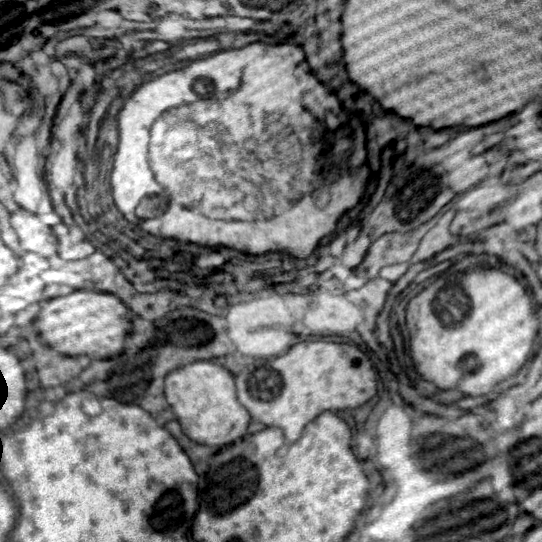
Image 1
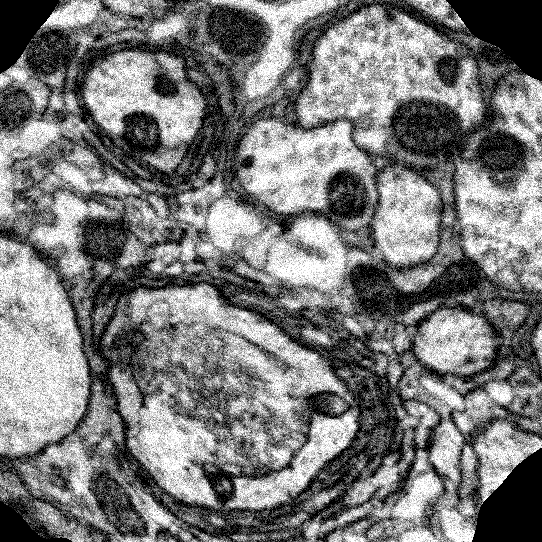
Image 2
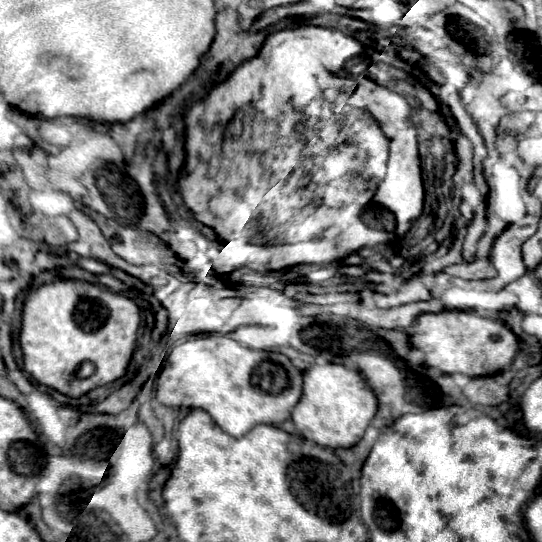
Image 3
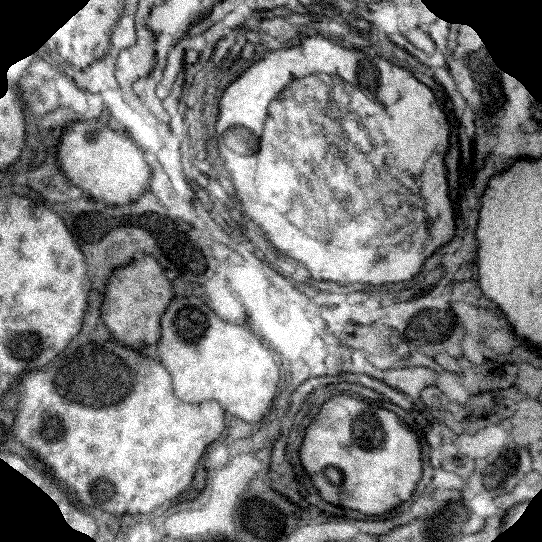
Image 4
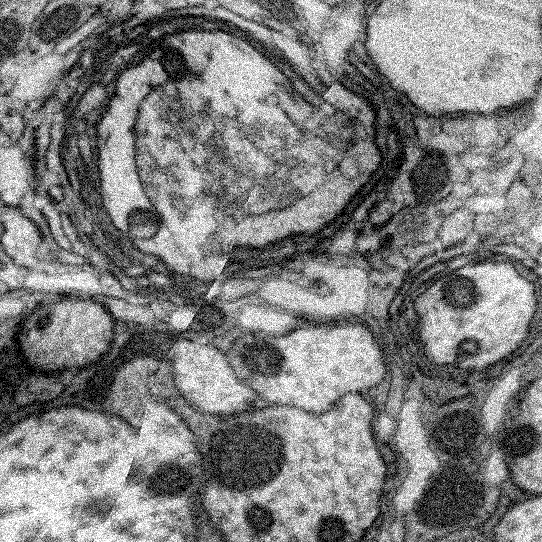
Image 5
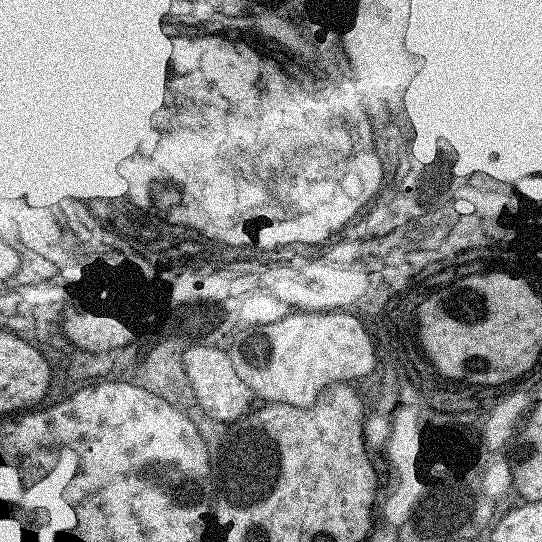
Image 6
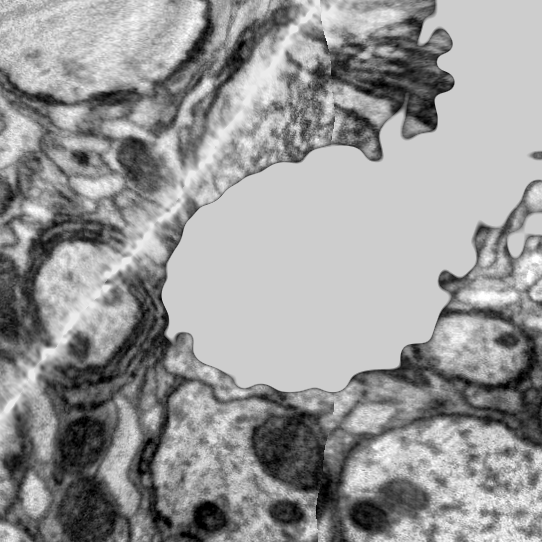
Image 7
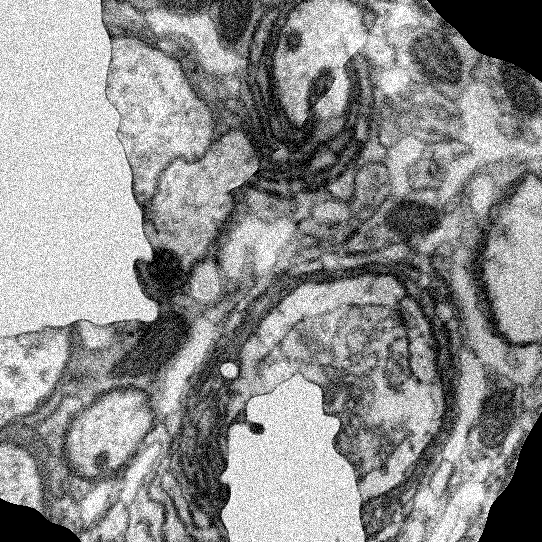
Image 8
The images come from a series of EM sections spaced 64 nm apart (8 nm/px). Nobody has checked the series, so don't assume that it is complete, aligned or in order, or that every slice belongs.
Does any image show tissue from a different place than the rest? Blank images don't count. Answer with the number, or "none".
none

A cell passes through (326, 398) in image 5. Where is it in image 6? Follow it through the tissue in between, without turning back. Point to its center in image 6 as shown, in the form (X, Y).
(292, 359)

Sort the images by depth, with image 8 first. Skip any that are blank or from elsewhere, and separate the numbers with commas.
8, 7, 6, 5, 4, 3, 2, 1

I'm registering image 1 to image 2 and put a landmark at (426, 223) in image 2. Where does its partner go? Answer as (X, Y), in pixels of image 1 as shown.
(189, 410)

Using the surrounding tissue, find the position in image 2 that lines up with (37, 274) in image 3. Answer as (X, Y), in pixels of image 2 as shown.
(87, 124)

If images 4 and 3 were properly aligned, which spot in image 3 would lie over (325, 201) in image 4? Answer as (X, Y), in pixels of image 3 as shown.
(284, 209)

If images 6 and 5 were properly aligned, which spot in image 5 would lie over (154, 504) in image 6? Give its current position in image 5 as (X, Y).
(126, 496)

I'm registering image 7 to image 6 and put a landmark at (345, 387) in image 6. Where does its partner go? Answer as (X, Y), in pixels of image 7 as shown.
(184, 385)

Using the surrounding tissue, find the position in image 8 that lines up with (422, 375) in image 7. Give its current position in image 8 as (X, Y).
(112, 377)

